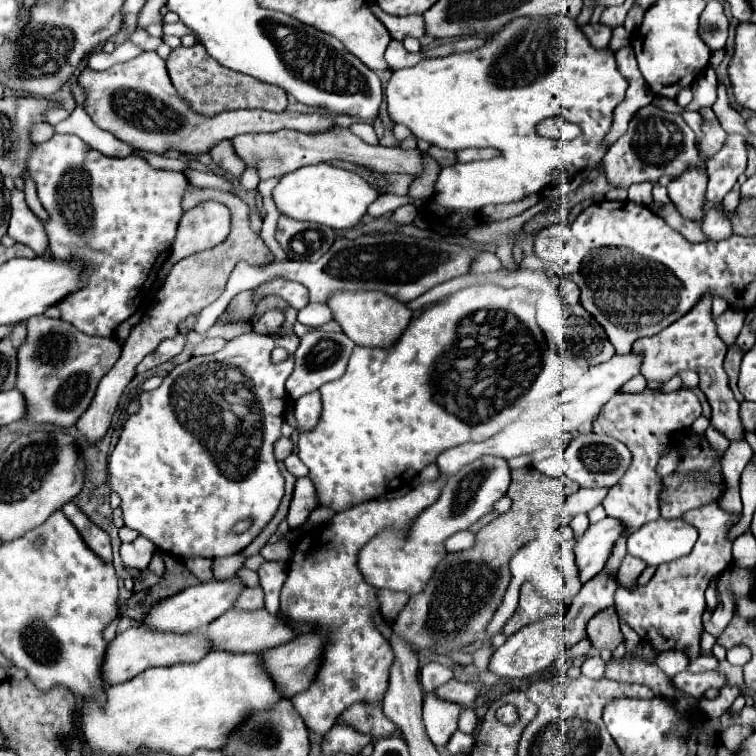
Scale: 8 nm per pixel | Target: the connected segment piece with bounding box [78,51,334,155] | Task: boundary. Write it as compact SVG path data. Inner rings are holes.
M146 51L126 63L118 63L106 71L84 69L78 77L80 87L84 89L86 101L84 109L96 127L110 131L124 143L134 145L142 151L164 153L176 149L186 155L202 155L212 149L222 139L232 139L242 133L272 133L278 129L294 129L294 131L316 131L334 127L330 117L312 113L270 113L260 109L238 109L224 111L216 117L200 117L200 113L192 113L188 103L172 89L172 81L168 81L168 71L164 69L164 59L160 59L154 51Z

